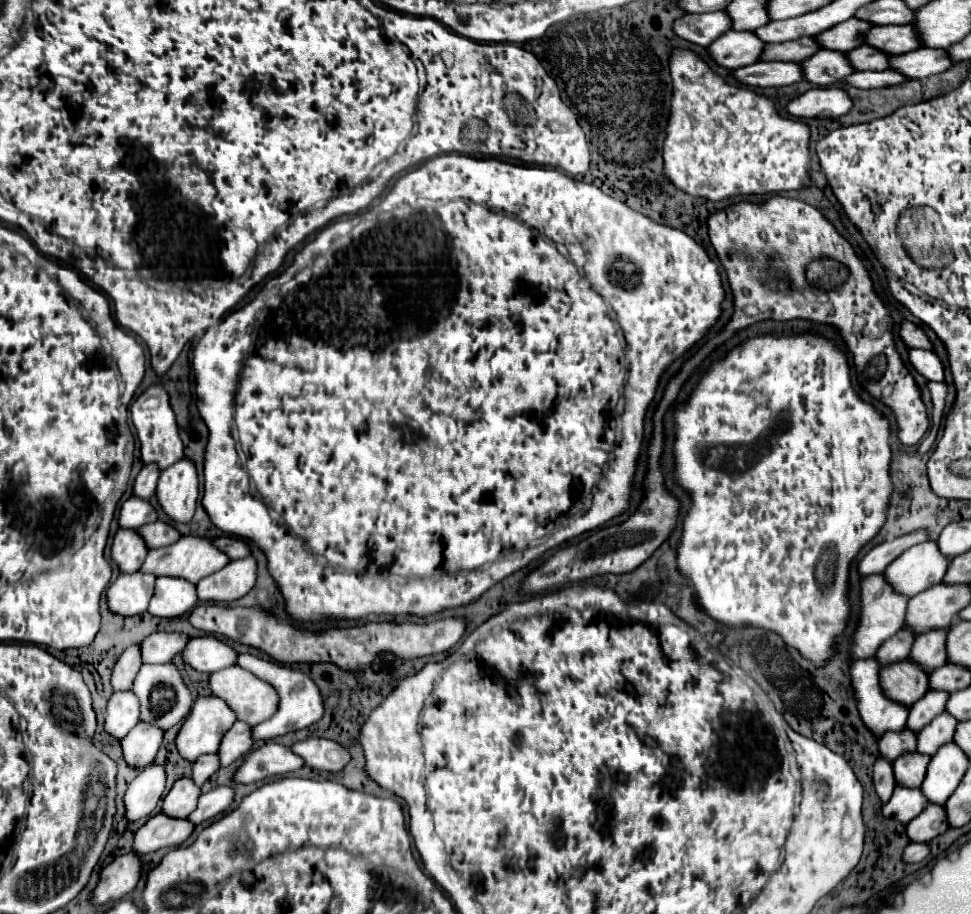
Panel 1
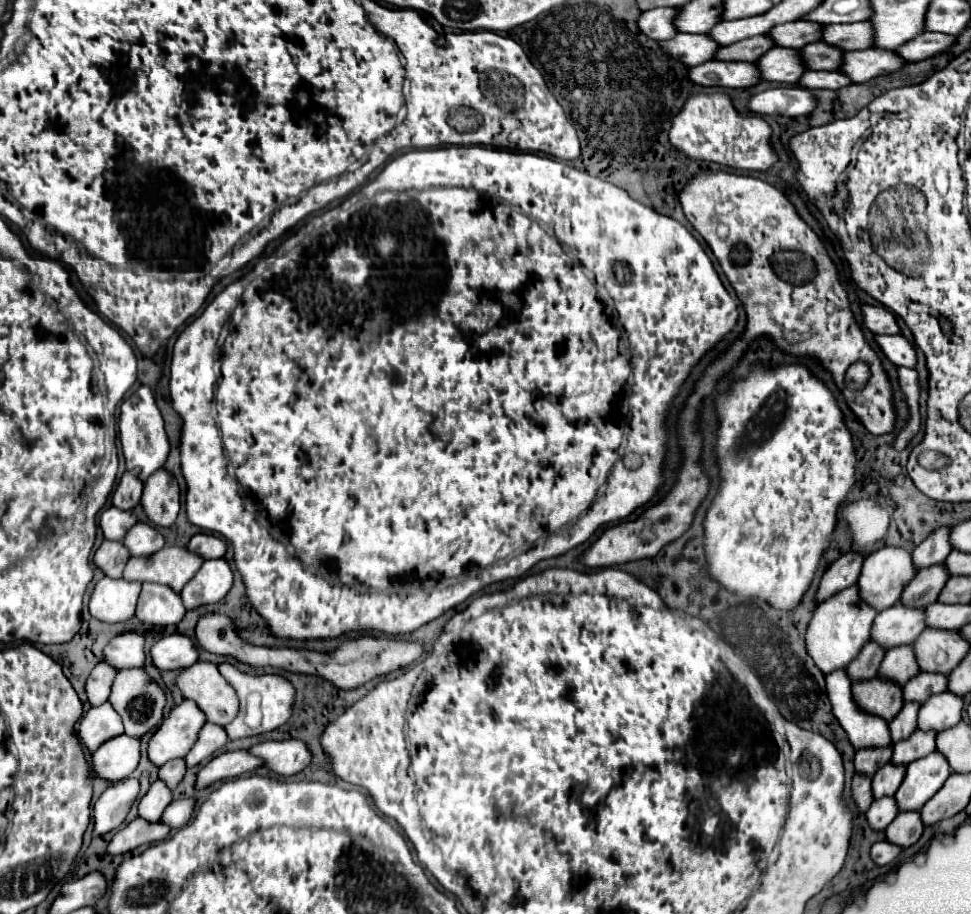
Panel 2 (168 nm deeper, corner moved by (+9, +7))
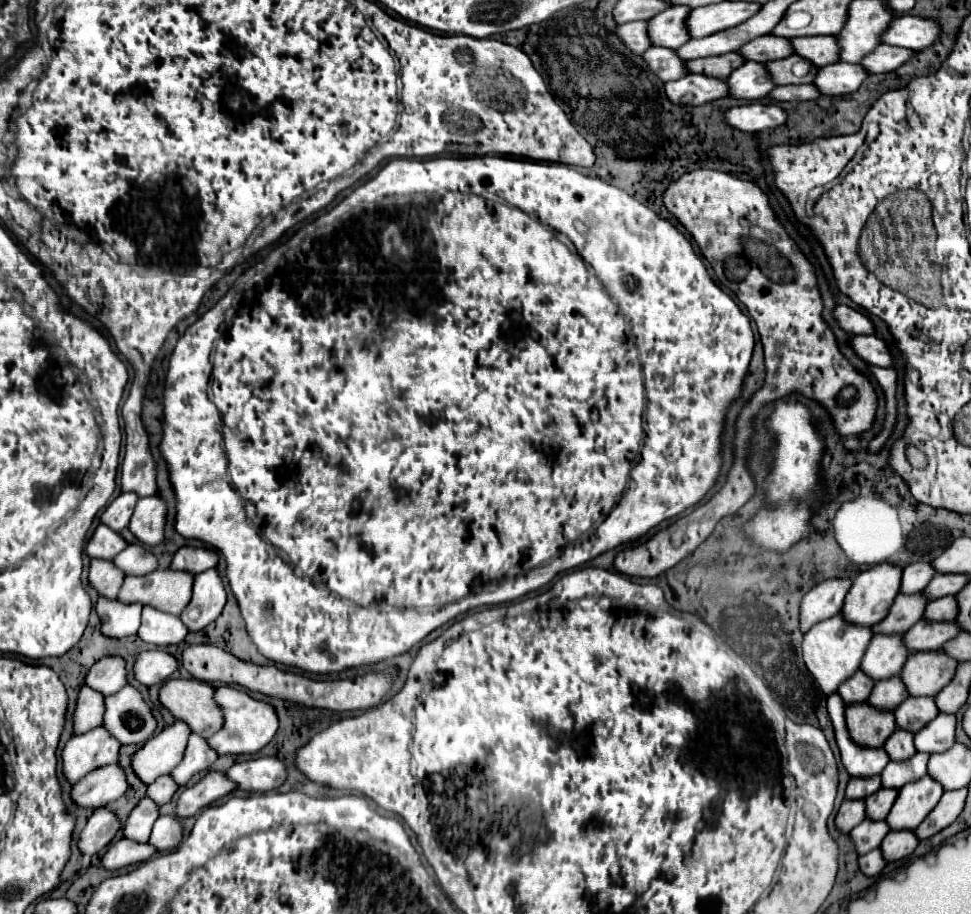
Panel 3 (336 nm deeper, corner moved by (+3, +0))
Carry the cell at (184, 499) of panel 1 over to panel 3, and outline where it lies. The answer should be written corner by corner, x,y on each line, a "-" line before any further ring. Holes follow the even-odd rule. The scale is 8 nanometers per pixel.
147,496
137,502
129,530
145,546
157,546
165,538
167,502
161,496

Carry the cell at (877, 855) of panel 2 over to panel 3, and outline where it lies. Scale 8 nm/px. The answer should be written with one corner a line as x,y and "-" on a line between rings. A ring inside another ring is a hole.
879,848
873,850
873,852
867,852
865,856
859,858
859,868
867,876
879,876
885,866
887,866
887,860
883,858
883,854
881,854

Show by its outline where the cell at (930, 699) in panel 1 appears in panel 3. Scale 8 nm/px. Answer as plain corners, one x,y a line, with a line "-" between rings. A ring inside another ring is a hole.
897,728
885,742
883,746
885,750
889,750
889,758
899,762
899,760
905,760
905,758
911,758
917,750
915,750
915,744
913,744
913,732
909,730
901,730

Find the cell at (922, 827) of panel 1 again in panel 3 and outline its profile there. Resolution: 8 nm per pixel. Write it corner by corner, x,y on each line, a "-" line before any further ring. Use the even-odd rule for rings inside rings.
891,830
881,842
881,852
885,860
895,862
909,856
917,848
917,844
919,844
919,838
915,836
913,830

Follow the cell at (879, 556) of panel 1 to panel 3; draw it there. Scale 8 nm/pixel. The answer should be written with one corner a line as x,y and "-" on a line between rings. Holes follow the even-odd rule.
829,578
811,588
801,602
801,632
807,632
813,624
839,614
851,584
851,578

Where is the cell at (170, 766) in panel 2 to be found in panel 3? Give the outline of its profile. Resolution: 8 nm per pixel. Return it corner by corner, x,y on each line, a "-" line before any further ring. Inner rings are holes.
167,774
167,776
157,778
153,784
149,784
147,796
153,798
159,806
163,806
163,804
167,804
173,798
173,794
177,792
177,788
179,788
177,782
173,782
173,778

